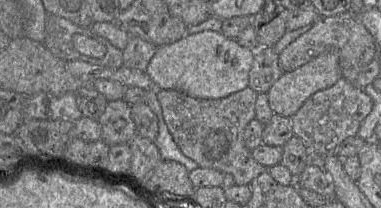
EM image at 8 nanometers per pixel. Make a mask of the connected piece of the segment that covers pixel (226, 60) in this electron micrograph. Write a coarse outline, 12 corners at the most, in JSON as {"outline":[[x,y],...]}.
{"outline":[[205,30],[157,47],[157,89],[197,99],[248,86],[255,49]]}

